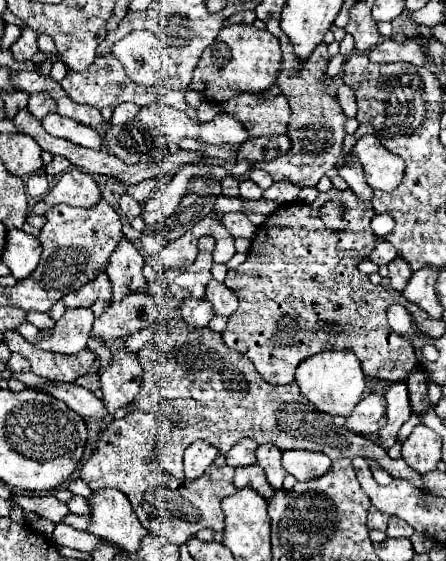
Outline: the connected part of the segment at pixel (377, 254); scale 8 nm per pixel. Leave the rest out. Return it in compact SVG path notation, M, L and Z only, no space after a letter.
M380 239L370 255L370 261L376 265L388 265L394 257L396 257L396 249L392 247L392 243L386 243L386 239Z

